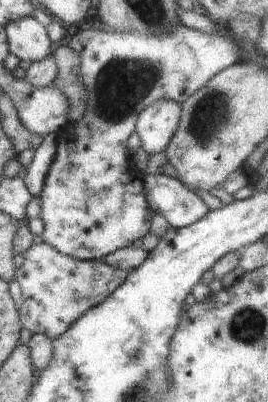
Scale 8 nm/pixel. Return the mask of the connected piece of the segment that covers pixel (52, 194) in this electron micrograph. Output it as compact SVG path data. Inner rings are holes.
M182 24L161 36L88 29L74 35L68 45L79 53L80 75L87 91L88 105L83 118L75 126L68 122L61 133L57 132L57 152L40 194L40 219L44 224L40 236L43 243L75 260L99 261L116 250L131 246L150 232L149 220L153 214L147 214L149 203L145 196L143 173L131 160L127 148L127 140L136 130L141 111L159 99L183 104L217 73L239 62L242 50L248 47L227 35L205 33Z

